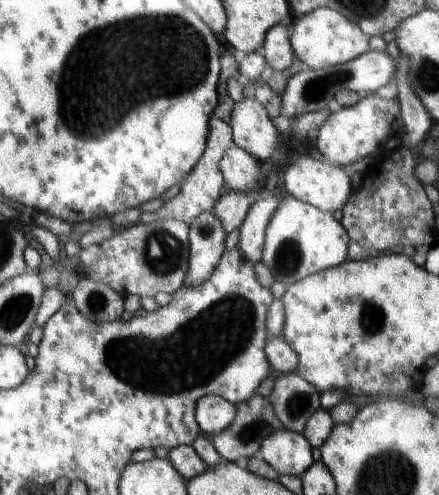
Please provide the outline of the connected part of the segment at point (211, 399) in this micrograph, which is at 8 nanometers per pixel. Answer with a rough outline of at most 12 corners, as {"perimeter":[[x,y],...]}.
{"perimeter":[[206,395],[195,406],[195,422],[208,436],[226,431],[237,408]]}

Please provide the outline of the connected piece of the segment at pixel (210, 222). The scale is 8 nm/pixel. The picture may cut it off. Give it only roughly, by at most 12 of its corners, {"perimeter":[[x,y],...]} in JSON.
{"perimeter":[[213,210],[189,224],[184,286],[211,277],[226,239]]}

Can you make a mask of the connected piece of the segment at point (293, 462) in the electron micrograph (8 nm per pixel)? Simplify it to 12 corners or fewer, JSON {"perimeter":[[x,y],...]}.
{"perimeter":[[282,429],[257,456],[279,476],[301,477],[315,462],[303,433]]}

